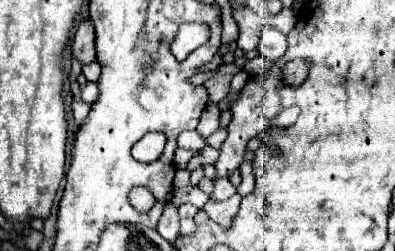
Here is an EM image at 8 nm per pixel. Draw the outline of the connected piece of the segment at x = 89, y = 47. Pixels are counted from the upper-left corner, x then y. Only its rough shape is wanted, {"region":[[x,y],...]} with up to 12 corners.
{"region":[[84,20],[72,40],[72,56],[82,64],[96,60],[96,34]]}

